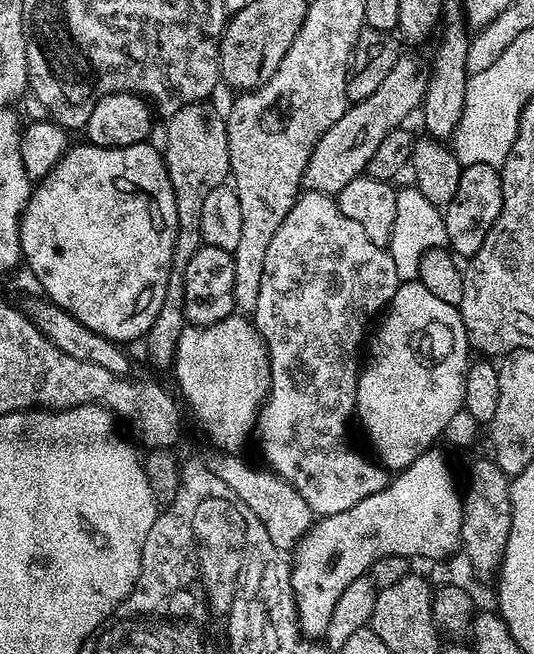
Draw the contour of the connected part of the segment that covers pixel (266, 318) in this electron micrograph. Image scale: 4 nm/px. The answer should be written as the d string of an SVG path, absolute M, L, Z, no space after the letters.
M301 191L300 197L294 202L290 214L282 218L282 226L274 230L274 238L270 238L270 246L266 246L266 258L262 262L262 280L258 290L258 306L254 313L254 323L260 337L264 339L264 344L268 347L268 361L270 362L270 374L272 381L268 387L268 396L263 404L260 405L260 415L256 418L255 431L260 432L260 448L264 451L263 463L277 472L302 498L306 498L306 506L317 517L329 516L330 514L342 514L342 510L350 510L350 506L358 506L362 498L370 498L370 494L378 494L388 485L390 472L379 463L367 460L360 452L352 449L352 440L348 437L348 431L354 424L356 416L356 387L362 367L362 345L364 340L364 327L368 324L368 319L381 310L387 309L388 303L394 298L397 288L402 281L398 276L398 271L394 266L394 258L391 257L388 248L379 248L366 238L366 230L354 222L354 218L346 218L342 214L339 203L333 197L327 196L325 192Z

